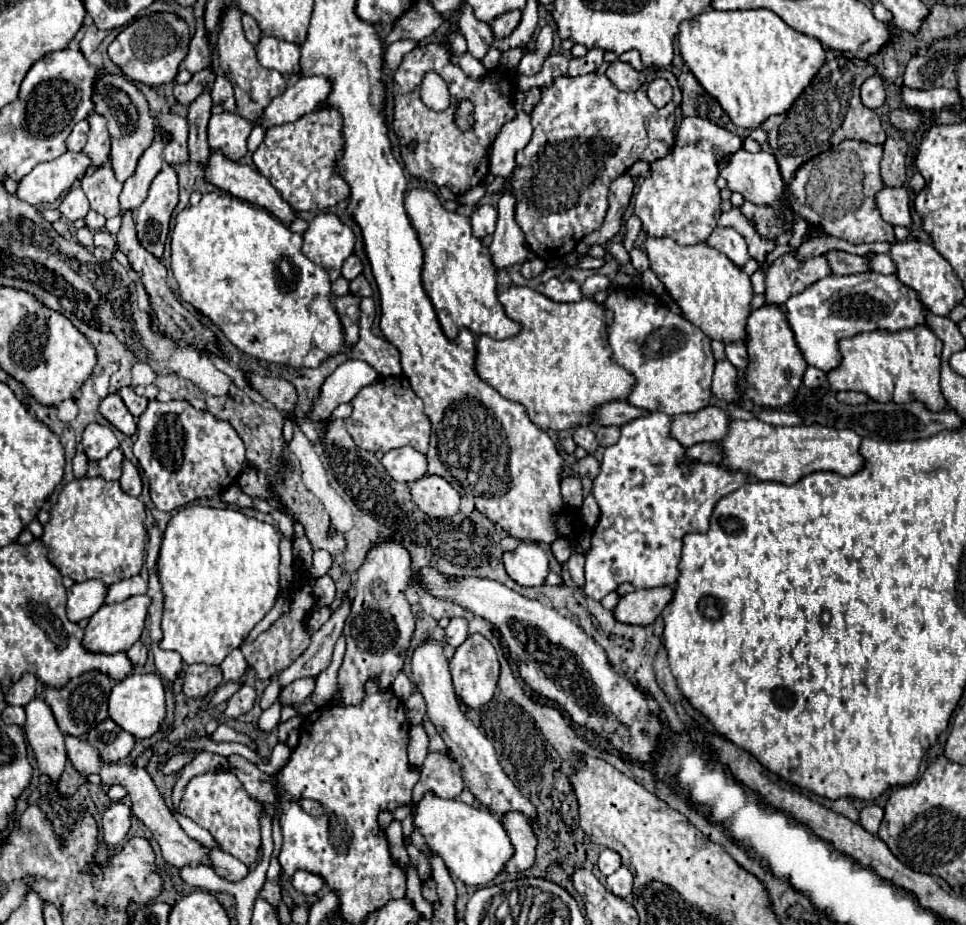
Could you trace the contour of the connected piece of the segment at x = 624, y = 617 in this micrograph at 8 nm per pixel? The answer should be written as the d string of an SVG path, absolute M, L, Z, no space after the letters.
M645 588L635 590L631 594L621 596L615 612L615 618L627 624L647 626L653 624L655 618L663 612L663 608L671 602L673 588Z

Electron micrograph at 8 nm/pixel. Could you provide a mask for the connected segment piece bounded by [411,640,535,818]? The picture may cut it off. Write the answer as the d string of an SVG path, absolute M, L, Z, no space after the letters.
M425 640L423 644L419 644L413 650L413 656L411 656L411 672L413 672L413 682L415 682L417 690L425 698L427 716L435 724L435 728L441 734L443 742L447 744L449 752L455 756L455 762L461 766L465 786L473 792L473 796L495 814L503 814L503 812L509 812L509 810L519 810L527 818L533 818L535 816L535 806L515 788L515 784L501 770L491 740L485 734L481 734L461 712L459 700L457 700L455 690L453 690L451 672L449 672L449 664L447 664L443 644L437 642L437 640Z

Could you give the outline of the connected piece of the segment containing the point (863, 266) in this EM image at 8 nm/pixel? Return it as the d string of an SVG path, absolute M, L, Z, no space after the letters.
M831 250L827 254L827 260L831 264L833 274L861 274L861 272L871 272L869 260L865 256L855 256L855 254Z

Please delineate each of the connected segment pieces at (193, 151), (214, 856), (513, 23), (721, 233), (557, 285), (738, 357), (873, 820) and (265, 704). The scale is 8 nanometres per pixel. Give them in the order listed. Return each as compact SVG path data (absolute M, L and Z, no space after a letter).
M209 88L189 106L189 156L193 162L203 162L207 158L207 122L211 118L211 96Z
M211 850L209 856L213 860L217 874L221 878L227 878L230 882L241 881L249 873L249 868L243 862L235 860L231 854L227 854L223 850Z
M513 10L513 12L507 12L507 14L499 16L499 18L495 18L493 24L491 24L495 38L511 36L511 32L517 28L519 20L521 20L521 12L519 10Z
M715 228L713 234L709 236L707 244L719 252L725 252L739 268L743 268L749 260L749 252L747 252L747 242L743 240L743 236L739 236L739 232L735 232L733 228Z
M551 278L543 286L543 294L555 302L577 302L579 300L579 284L575 280L561 282L559 278Z
M727 344L725 346L725 352L727 352L727 360L739 370L739 372L745 372L747 368L747 346L745 344Z
M871 804L871 806L865 806L861 812L859 812L859 824L871 832L871 834L877 834L879 830L879 824L883 820L883 808Z
M275 674L273 678L271 678L271 682L269 682L269 686L265 688L265 692L263 692L263 696L261 696L261 700L259 700L259 706L265 710L265 708L269 708L275 700L277 700L277 696L279 696L279 682L277 682L277 678L279 678L279 674Z

